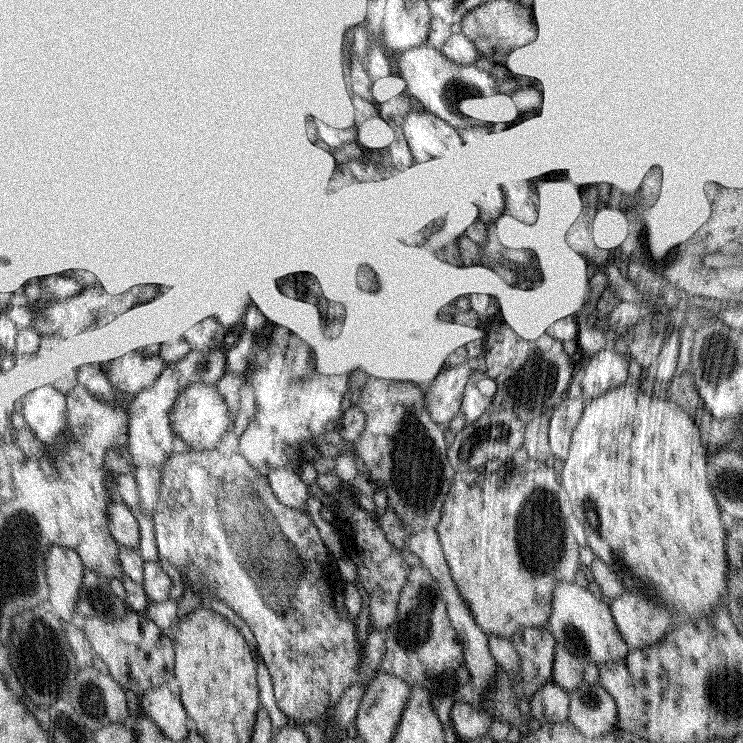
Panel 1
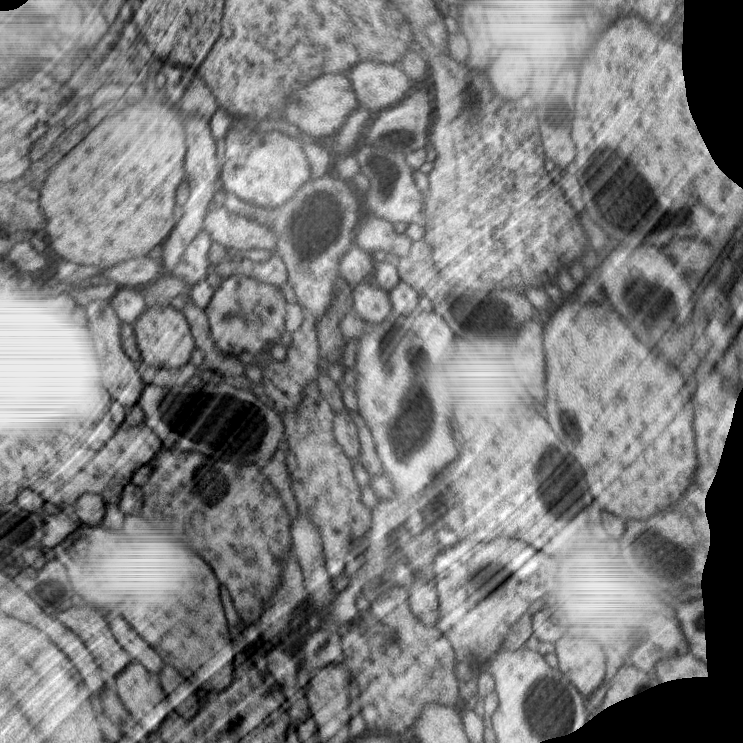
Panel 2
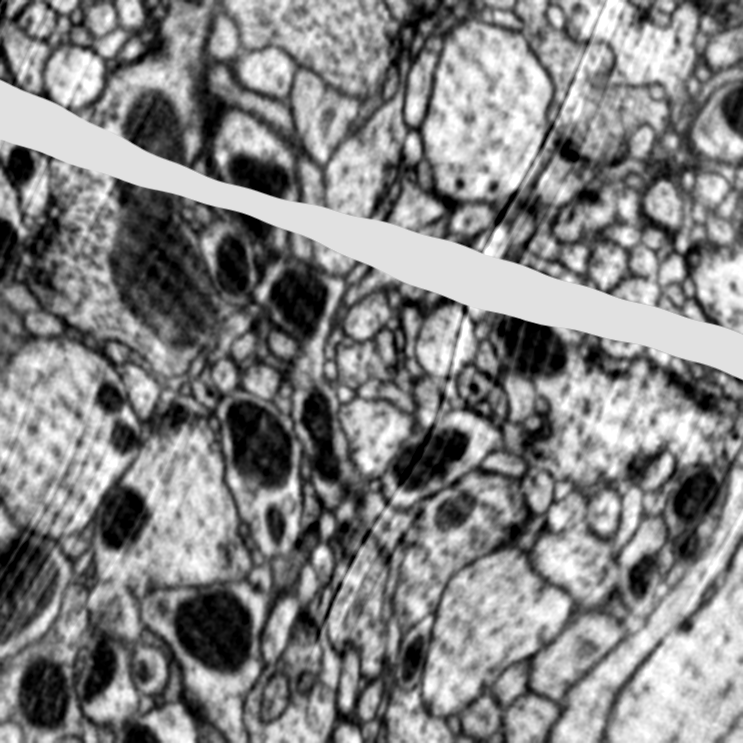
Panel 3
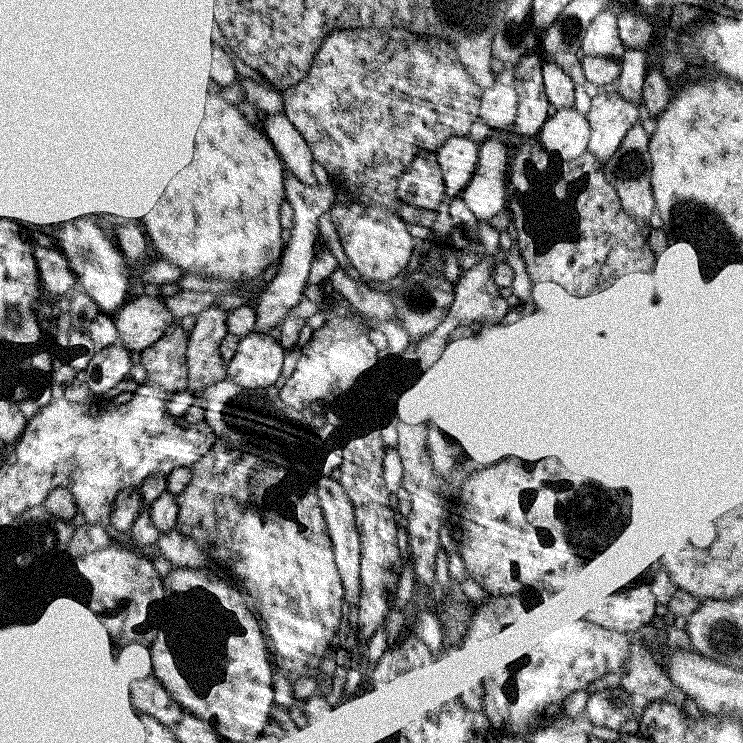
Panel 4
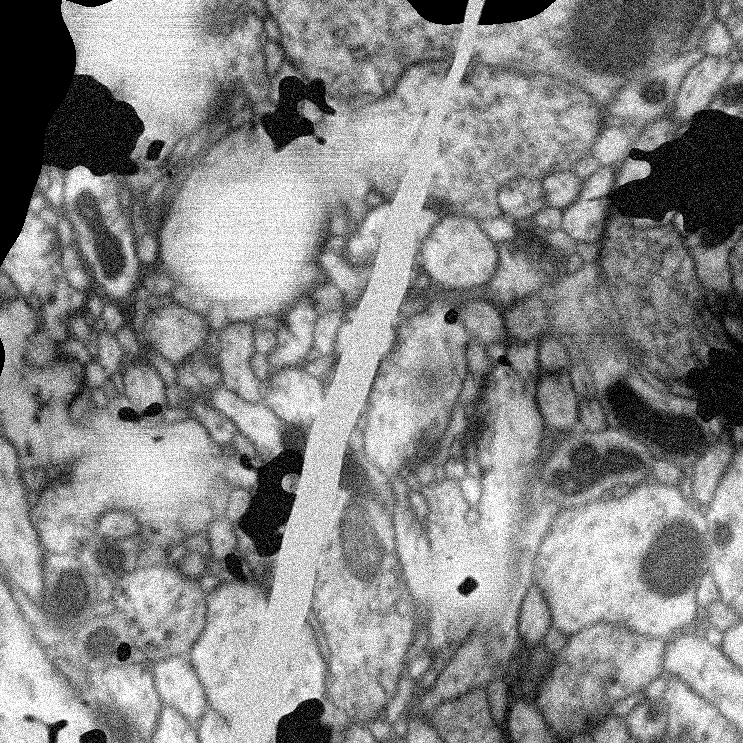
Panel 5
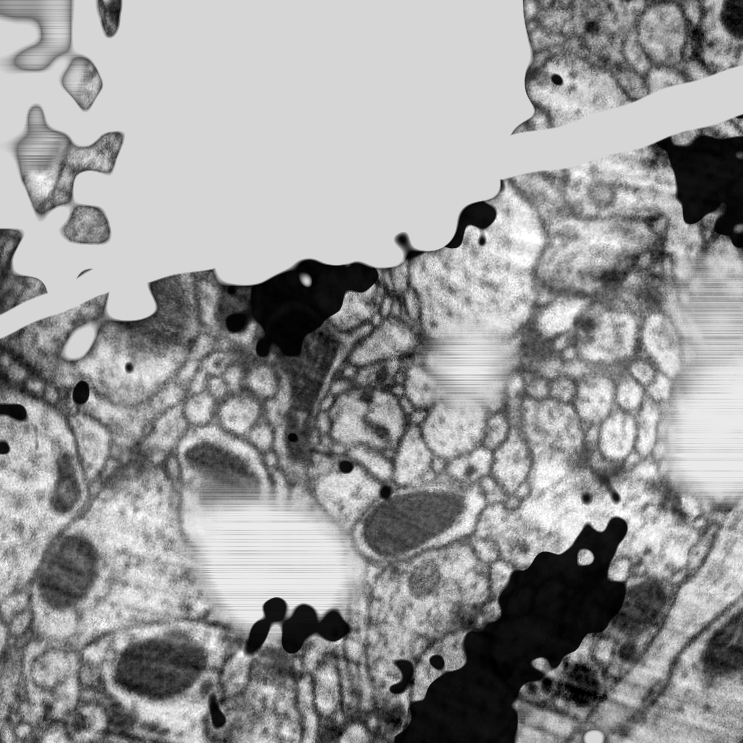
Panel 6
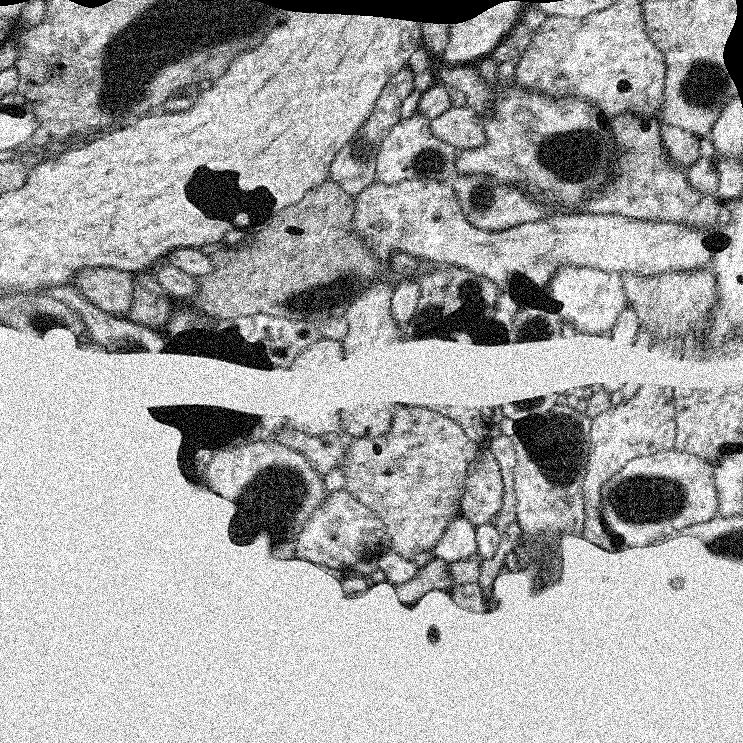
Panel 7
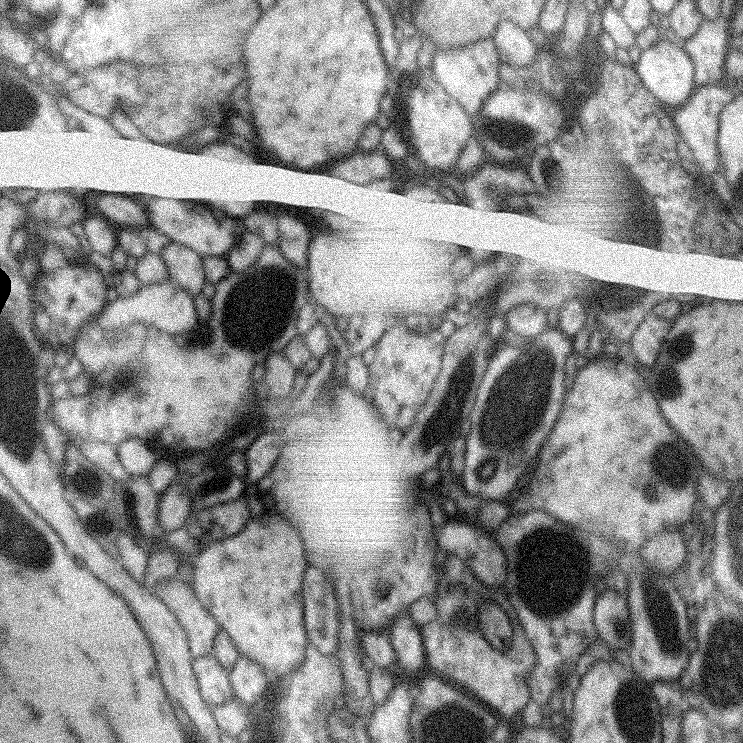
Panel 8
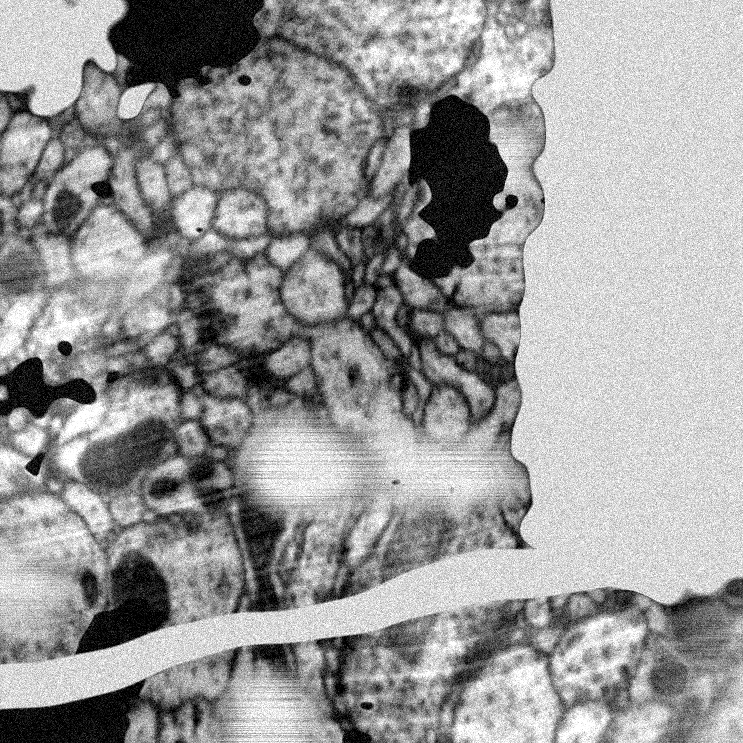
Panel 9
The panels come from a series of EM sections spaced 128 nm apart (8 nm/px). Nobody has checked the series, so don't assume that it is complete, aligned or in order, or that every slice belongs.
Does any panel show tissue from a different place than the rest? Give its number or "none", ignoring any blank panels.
7

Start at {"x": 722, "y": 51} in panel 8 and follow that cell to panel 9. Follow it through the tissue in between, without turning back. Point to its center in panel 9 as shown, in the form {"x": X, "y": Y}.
{"x": 58, "y": 274}

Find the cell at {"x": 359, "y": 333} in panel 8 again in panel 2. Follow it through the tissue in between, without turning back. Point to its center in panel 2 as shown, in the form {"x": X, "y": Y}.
{"x": 195, "y": 263}

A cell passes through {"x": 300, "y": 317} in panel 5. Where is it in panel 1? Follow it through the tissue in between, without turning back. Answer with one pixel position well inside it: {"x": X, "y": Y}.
{"x": 151, "y": 438}

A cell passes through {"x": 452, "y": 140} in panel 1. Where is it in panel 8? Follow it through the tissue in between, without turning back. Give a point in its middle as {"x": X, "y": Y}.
{"x": 667, "y": 73}

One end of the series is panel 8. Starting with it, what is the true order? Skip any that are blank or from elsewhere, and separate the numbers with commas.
8, 3, 6, 2, 4, 5, 9, 1

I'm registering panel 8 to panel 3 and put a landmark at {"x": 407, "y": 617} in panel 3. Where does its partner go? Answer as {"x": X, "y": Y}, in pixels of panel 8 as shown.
{"x": 335, "y": 573}

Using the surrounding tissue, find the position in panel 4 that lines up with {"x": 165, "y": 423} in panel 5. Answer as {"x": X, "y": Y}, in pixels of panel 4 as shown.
{"x": 114, "y": 404}

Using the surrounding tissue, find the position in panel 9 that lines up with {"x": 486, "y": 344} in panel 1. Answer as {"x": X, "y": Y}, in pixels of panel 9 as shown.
{"x": 172, "y": 392}

